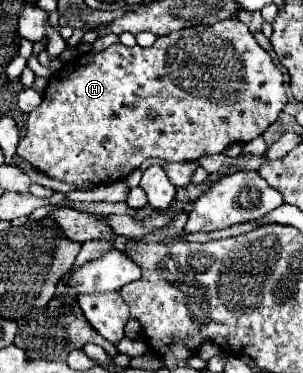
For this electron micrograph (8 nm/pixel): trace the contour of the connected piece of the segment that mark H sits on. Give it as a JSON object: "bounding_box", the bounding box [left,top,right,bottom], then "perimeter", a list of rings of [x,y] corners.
{"bounding_box":[17,18,287,186],"perimeter":[[[227,18],[217,24],[209,24],[209,26],[201,24],[201,26],[183,28],[179,32],[171,32],[169,36],[157,38],[157,42],[151,48],[141,48],[141,46],[129,48],[123,44],[113,44],[103,52],[87,52],[87,54],[75,58],[73,62],[69,62],[69,66],[65,64],[61,68],[61,78],[49,78],[49,84],[43,92],[43,102],[39,104],[39,108],[35,108],[29,114],[27,132],[21,136],[19,144],[17,144],[17,154],[55,180],[61,180],[61,182],[67,182],[73,186],[99,186],[99,184],[117,182],[117,180],[129,176],[133,170],[137,170],[141,166],[143,160],[153,158],[153,156],[163,158],[167,162],[195,162],[207,154],[221,154],[231,144],[249,142],[249,140],[261,136],[277,120],[277,116],[285,104],[287,104],[287,96],[285,96],[285,88],[283,88],[283,76],[277,70],[277,66],[273,64],[271,56],[255,42],[253,34],[247,30],[247,26],[241,20]]]}

